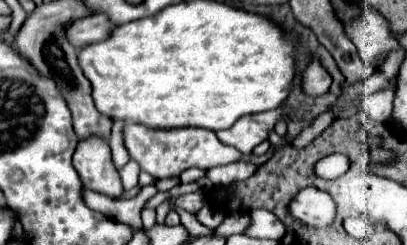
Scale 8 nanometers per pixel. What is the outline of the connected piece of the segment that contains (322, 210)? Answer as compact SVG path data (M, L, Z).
M306 187L294 197L294 201L290 203L290 211L296 219L304 221L306 225L326 227L334 219L336 205L328 193L314 187Z

